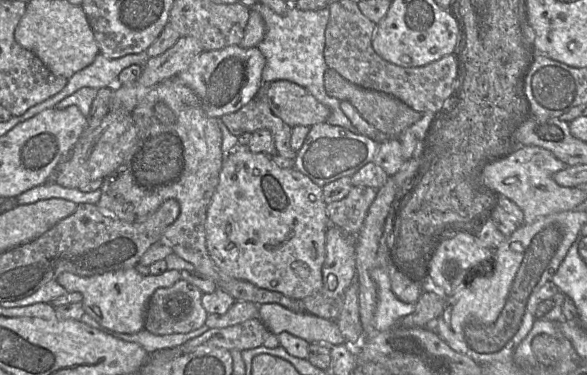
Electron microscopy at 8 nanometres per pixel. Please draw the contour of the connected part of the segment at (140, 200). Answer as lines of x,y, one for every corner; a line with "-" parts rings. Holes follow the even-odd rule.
178,77
152,88
131,114
137,128
136,143
121,167
104,178
97,204
100,210
126,222
140,223
163,202
175,199
180,206
179,216
164,230
160,240
165,241
174,254
191,263
198,273
212,280
217,288
230,294
236,301
250,301
257,305
277,303
293,312
303,313
302,300
228,277
215,266
208,254
206,213
226,155
221,150
219,119
205,114
198,96
-
157,102
165,103
174,112
176,122
173,125
164,125
156,118
154,105

